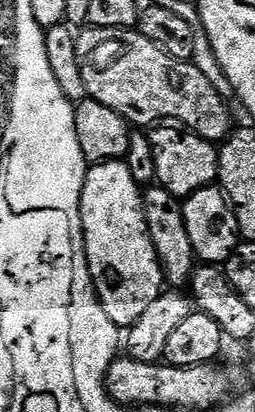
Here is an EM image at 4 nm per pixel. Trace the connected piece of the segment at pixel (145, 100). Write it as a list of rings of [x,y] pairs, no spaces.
[[[84,28],[77,36],[77,63],[83,65],[88,98],[97,103],[105,103],[105,107],[117,111],[117,115],[125,118],[128,125],[132,127],[151,127],[156,123],[178,123],[197,134],[198,137],[204,137],[212,143],[226,141],[233,132],[231,113],[227,110],[228,102],[209,83],[209,79],[205,79],[203,72],[192,62],[173,59],[173,55],[157,47],[153,39],[145,39],[145,35],[140,33],[138,28]]]

